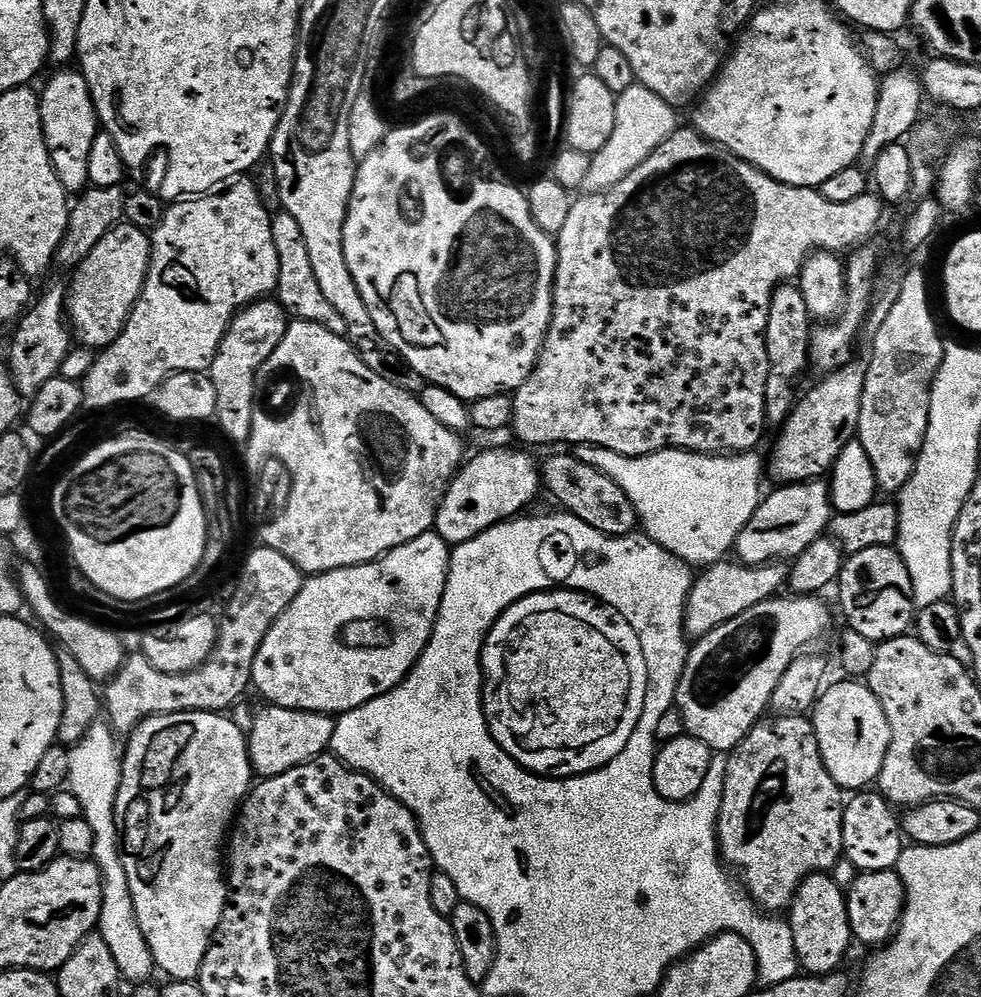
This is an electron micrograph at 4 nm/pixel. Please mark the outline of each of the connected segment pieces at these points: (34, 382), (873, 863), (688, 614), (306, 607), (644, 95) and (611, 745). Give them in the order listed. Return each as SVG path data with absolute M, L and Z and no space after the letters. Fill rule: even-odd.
M48 288L44 297L39 300L40 297L20 317L15 329L16 337L12 340L12 381L24 398L36 396L38 390L42 390L42 386L50 382L50 378L58 375L62 362L74 347L74 333L68 318L65 289Z
M860 790L853 796L856 797L853 800L851 797L844 806L844 821L842 822L843 859L849 860L856 867L857 873L893 871L898 858L904 853L906 847L902 820L897 809L876 790Z
M773 562L755 566L728 563L711 565L693 579L688 604L684 607L684 630L689 637L699 638L710 634L710 630L738 618L738 614L773 599L787 585L790 571L787 563Z
M434 530L424 532L418 538L390 550L379 560L371 560L369 564L359 564L358 566L346 566L338 570L329 572L317 572L309 575L305 579L302 590L294 602L290 602L288 609L274 622L274 626L266 634L262 646L258 650L258 658L254 658L252 667L252 688L260 691L265 696L269 705L277 708L293 708L299 712L323 712L325 716L335 717L354 710L358 706L366 706L374 698L386 694L390 690L397 688L412 671L412 667L419 662L421 654L426 650L426 646L432 637L432 631L436 625L436 615L442 602L442 594L446 590L448 581L448 561L450 559L450 545L442 539Z
M632 84L630 90L619 93L614 110L614 130L606 141L606 146L602 146L602 150L592 156L583 191L588 194L608 192L618 186L618 182L622 182L626 174L638 170L638 166L642 166L642 162L646 162L646 158L650 158L650 154L654 154L654 150L658 150L662 142L666 142L676 133L676 112L673 105L658 98L654 90L641 84Z
M549 590L536 592L532 596L522 598L516 604L511 604L500 615L500 620L488 634L482 653L482 671L484 673L484 716L488 719L488 728L492 737L506 750L506 754L514 757L521 768L528 769L538 776L549 778L567 778L584 776L595 768L601 768L610 763L630 742L630 734L638 726L638 718L642 718L642 706L646 702L646 686L648 685L648 667L642 654L642 642L638 642L638 634L618 610L585 593L575 590Z

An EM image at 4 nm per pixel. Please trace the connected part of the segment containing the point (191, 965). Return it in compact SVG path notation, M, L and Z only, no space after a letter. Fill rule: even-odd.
M162 714L142 721L127 737L123 753L124 769L116 795L116 822L122 837L124 869L134 898L138 926L161 973L164 971L172 980L195 981L228 904L230 889L222 863L222 849L226 833L233 827L238 809L254 784L248 738L245 729L238 727L228 714Z

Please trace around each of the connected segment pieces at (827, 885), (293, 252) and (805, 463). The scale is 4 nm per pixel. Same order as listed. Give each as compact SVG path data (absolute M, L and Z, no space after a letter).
M822 872L807 876L798 886L792 899L792 907L786 912L788 925L794 934L794 950L800 959L800 967L813 976L826 976L837 971L848 947L854 944L846 892L832 878Z
M280 210L272 217L272 233L274 234L274 250L278 250L278 286L275 295L281 306L288 311L292 320L305 320L314 322L334 334L347 337L346 321L342 314L330 306L330 302L322 295L318 286L313 266L310 262L310 254L306 250L306 241L302 239L302 226L290 214Z
M853 358L848 363L827 373L808 393L797 399L791 415L779 425L780 437L772 448L772 457L766 460L766 472L773 476L777 485L804 484L807 480L827 477L836 465L838 454L848 445L848 441L857 439L858 414L862 410L862 390L866 386L867 363L863 359Z

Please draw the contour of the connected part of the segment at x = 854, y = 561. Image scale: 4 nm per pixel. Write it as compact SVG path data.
M870 546L870 550L858 550L858 554L848 556L840 572L839 588L840 608L844 611L845 618L848 619L847 627L851 631L862 634L862 638L873 642L893 640L905 635L913 627L918 609L912 600L910 570L895 547Z

